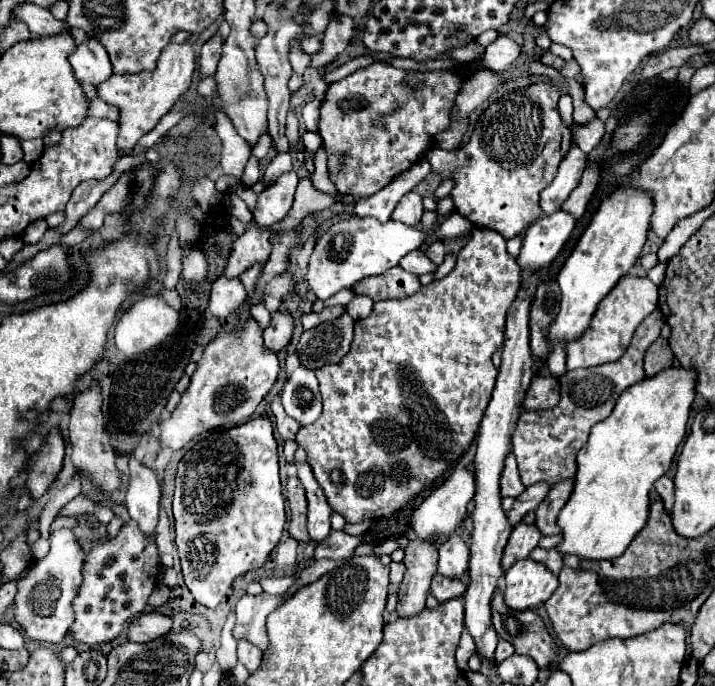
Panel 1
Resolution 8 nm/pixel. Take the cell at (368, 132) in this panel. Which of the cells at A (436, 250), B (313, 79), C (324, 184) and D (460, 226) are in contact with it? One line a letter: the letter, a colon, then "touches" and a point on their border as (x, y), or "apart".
A: apart
B: touches (325, 93)
C: touches (328, 171)
D: apart

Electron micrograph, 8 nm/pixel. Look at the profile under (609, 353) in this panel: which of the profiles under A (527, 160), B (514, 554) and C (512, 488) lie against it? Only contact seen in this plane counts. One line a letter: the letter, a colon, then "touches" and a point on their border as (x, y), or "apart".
A: apart
B: apart
C: apart

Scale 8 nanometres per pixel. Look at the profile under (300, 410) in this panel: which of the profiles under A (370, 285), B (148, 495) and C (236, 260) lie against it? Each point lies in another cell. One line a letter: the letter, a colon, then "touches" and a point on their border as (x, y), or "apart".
A: apart
B: apart
C: apart

